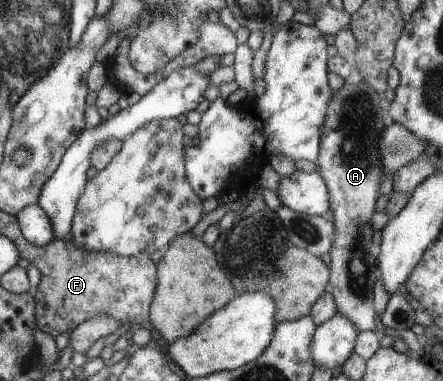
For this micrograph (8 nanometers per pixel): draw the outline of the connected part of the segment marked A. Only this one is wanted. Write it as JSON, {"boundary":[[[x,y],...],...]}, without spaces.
{"boundary":[[[344,82],[328,104],[320,153],[314,162],[327,185],[334,214],[334,240],[327,252],[330,257],[327,290],[333,296],[336,313],[346,315],[355,324],[357,332],[372,331],[378,341],[387,330],[379,317],[374,316],[374,284],[379,277],[375,267],[378,246],[370,246],[373,232],[370,232],[368,218],[374,212],[378,182],[382,180],[377,146],[384,124],[388,124],[388,120],[382,118],[378,93],[368,86]]]}

